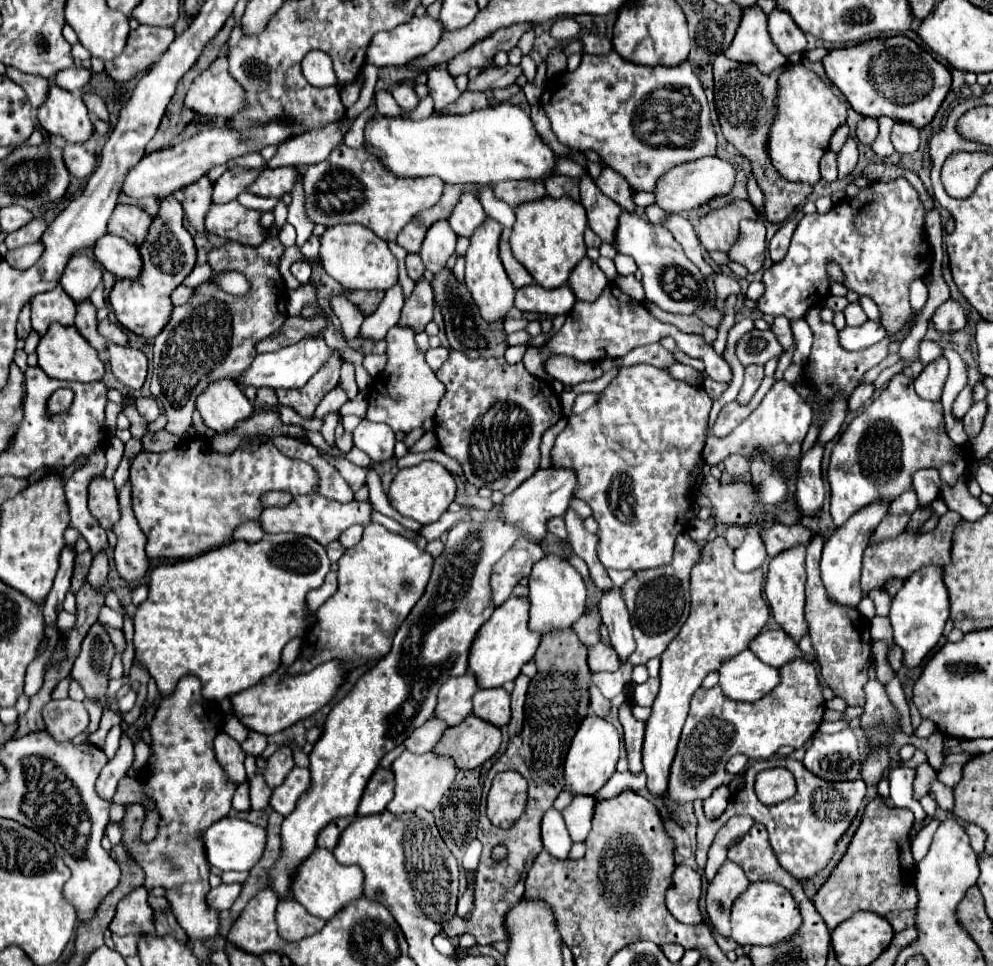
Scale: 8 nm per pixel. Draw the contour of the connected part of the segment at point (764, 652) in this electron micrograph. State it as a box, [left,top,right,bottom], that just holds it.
[750,629,812,667]

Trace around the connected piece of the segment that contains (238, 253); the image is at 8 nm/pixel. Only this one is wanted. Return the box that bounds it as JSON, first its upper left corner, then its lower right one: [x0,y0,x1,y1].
[152,237,288,437]

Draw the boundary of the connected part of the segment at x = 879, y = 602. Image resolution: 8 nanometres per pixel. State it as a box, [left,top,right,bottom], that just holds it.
[868,589,890,615]

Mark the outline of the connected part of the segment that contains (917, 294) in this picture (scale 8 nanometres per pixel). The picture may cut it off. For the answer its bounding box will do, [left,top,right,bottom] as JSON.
[910,279,928,311]

